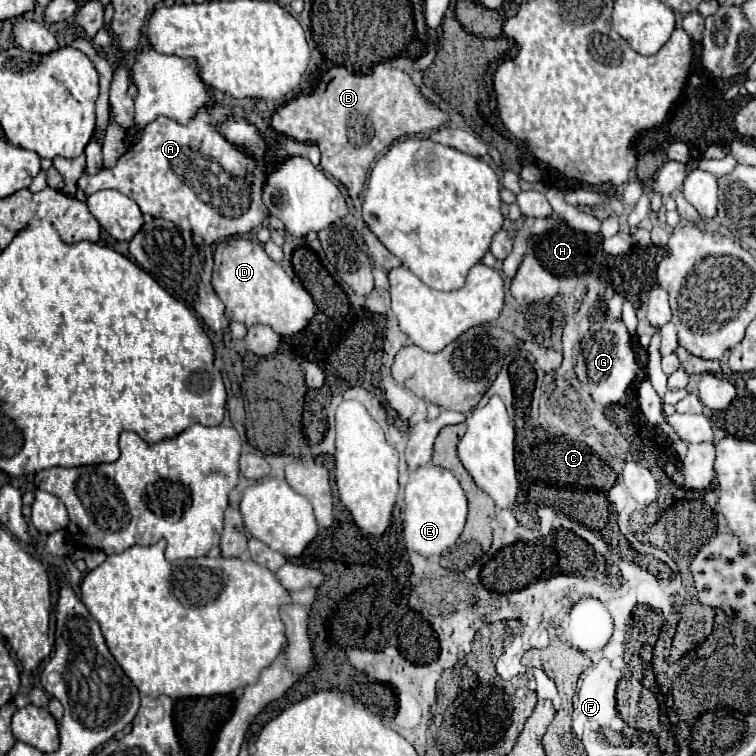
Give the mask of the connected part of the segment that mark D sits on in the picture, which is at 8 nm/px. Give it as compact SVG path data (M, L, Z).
M231 237L217 243L213 287L225 305L229 321L239 321L247 327L263 323L281 337L299 333L313 319L317 309L311 295L295 283L279 263L267 257L261 243L243 237Z

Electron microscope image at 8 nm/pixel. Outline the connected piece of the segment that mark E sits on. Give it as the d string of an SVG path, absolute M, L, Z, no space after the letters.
M437 465L415 469L405 485L405 503L403 539L409 551L433 557L455 545L467 519L467 497L463 495L463 487L455 475L451 475L451 471Z

